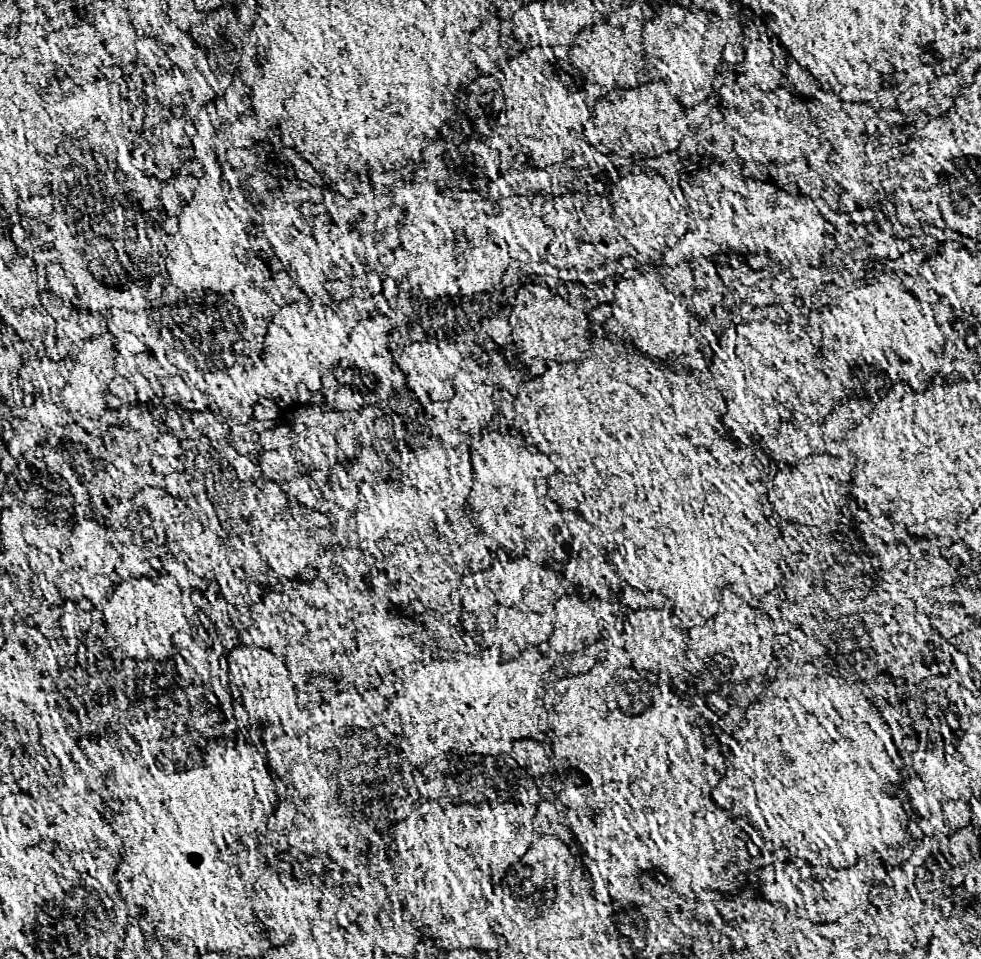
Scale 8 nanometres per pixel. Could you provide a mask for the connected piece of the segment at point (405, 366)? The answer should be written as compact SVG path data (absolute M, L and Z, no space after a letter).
M422 340L422 342L410 342L398 358L398 366L404 372L406 384L424 398L430 400L450 400L452 396L452 376L460 368L462 356L456 348L448 344L438 344L434 340Z

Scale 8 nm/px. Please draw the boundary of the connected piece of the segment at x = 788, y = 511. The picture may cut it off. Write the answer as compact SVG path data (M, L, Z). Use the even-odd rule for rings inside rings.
M814 452L804 456L798 464L786 464L776 472L774 488L768 496L776 514L792 524L802 526L824 526L840 514L846 500L846 490L850 482L850 462L848 458L832 456L826 452Z

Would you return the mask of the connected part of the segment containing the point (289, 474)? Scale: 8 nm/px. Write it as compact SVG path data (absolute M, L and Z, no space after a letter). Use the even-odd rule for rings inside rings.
M290 448L264 450L258 456L258 468L266 480L274 482L290 482L300 472Z

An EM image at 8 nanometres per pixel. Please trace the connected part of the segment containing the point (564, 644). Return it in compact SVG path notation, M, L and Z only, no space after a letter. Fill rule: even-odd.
M562 594L552 612L552 636L548 644L556 652L576 652L601 638L602 622L593 614L590 602L578 594Z

